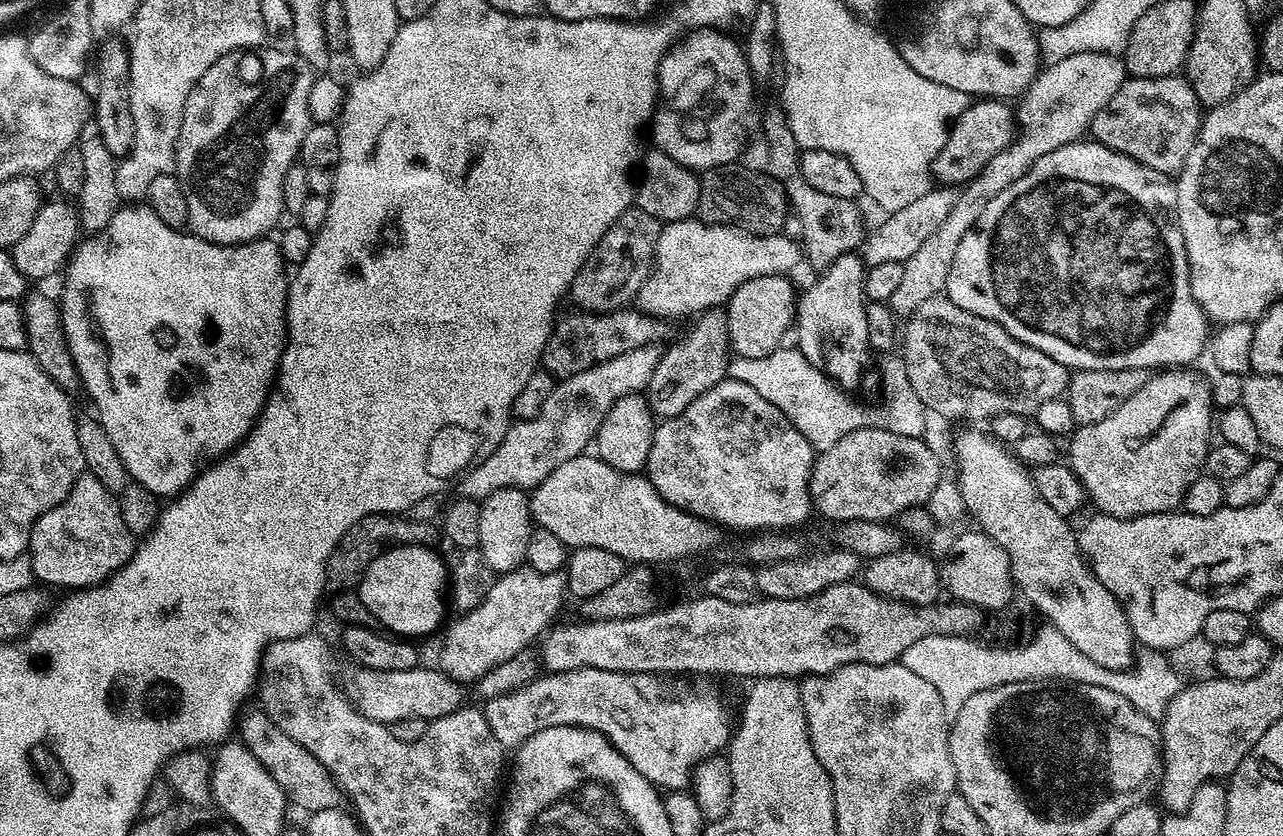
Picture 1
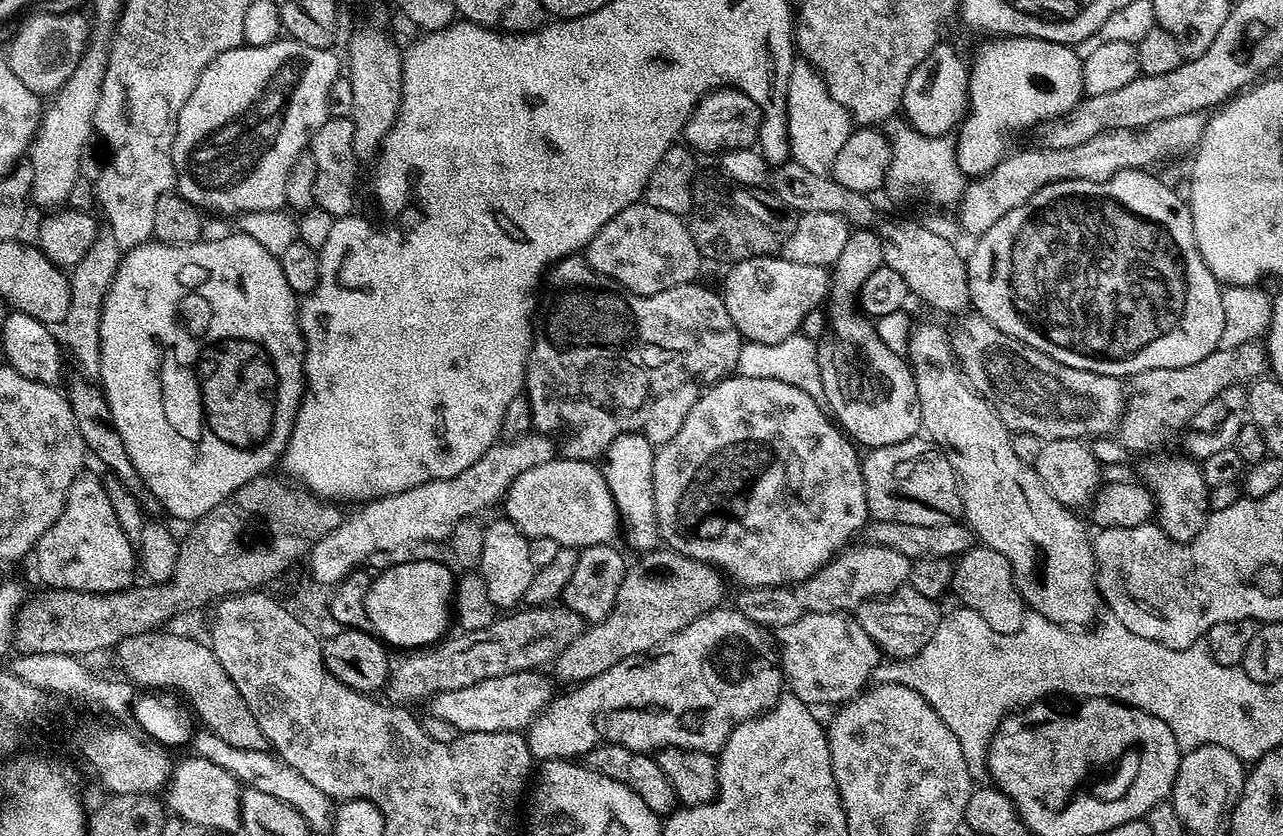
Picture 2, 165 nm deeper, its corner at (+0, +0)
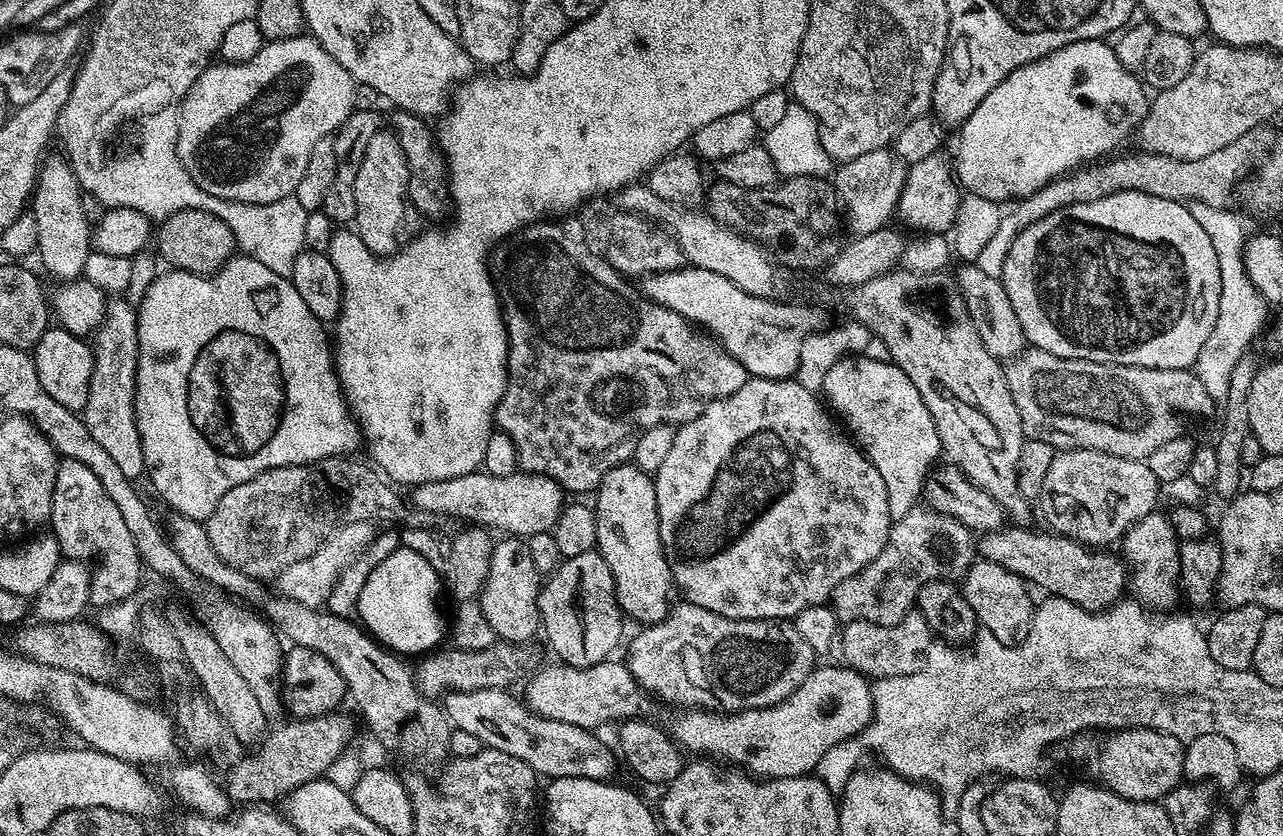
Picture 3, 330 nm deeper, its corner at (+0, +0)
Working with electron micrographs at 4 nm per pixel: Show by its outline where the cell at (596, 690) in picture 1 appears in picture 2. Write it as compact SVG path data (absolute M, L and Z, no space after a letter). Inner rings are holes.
M726 607L710 609L654 650L624 658L597 677L577 683L571 689L573 692L566 693L561 700L560 697L553 699L526 729L528 748L533 757L540 762L580 758L601 742L649 754L662 748L719 753L739 724L760 715L766 706L780 699L786 684L769 633L759 624L750 622L750 618L736 611L735 607Z

